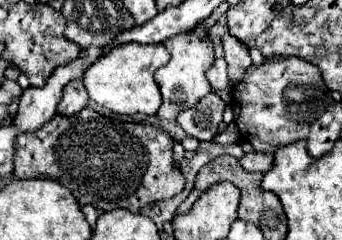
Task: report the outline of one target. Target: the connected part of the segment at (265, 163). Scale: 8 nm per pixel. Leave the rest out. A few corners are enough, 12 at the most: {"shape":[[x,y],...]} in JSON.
{"shape":[[249,152],[239,164],[247,172],[267,172],[273,154]]}

